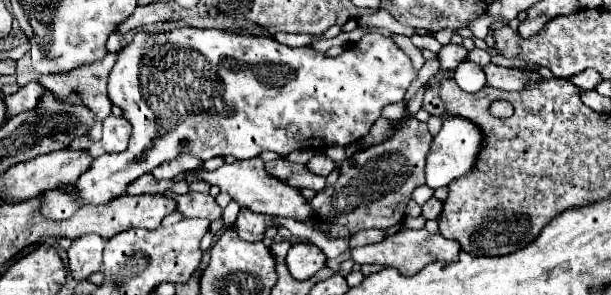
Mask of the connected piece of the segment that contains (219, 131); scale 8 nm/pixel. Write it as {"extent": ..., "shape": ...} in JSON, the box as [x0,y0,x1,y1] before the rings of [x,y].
{"extent":[40,28,416,220],"shape":[[[176,28],[162,34],[138,32],[134,40],[118,52],[118,60],[108,76],[108,96],[112,104],[122,108],[124,118],[132,124],[130,146],[124,152],[102,154],[96,158],[92,168],[74,182],[74,194],[78,198],[72,198],[72,192],[46,190],[40,198],[40,214],[46,220],[66,220],[84,204],[108,204],[126,194],[136,178],[182,154],[200,160],[228,154],[236,158],[254,158],[266,150],[272,150],[278,156],[288,156],[298,148],[318,150],[334,144],[348,146],[370,130],[384,106],[404,100],[414,78],[416,72],[410,66],[410,58],[392,42],[392,38],[378,32],[364,34],[358,46],[344,48],[344,52],[334,58],[312,46],[284,46],[272,36],[200,28]]]}

